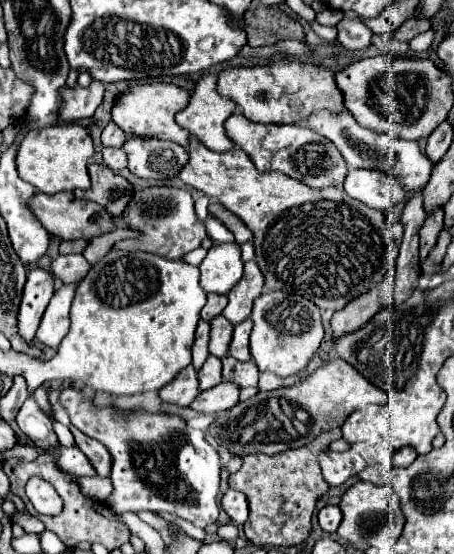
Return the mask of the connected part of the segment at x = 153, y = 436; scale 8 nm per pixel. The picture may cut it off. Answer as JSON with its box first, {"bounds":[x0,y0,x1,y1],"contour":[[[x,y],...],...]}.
{"bounds":[61,387,219,527],"contour":[[[67,387],[61,391],[61,403],[67,409],[71,423],[83,431],[85,435],[101,441],[109,453],[113,455],[113,493],[107,503],[117,511],[153,511],[153,513],[171,513],[177,515],[195,527],[209,527],[217,521],[219,515],[219,455],[207,443],[205,431],[191,429],[179,417],[159,415],[159,413],[139,413],[139,417],[123,417],[123,413],[111,413],[111,409],[103,409],[103,413],[95,413],[95,405],[83,397],[83,393],[75,387]]]}

